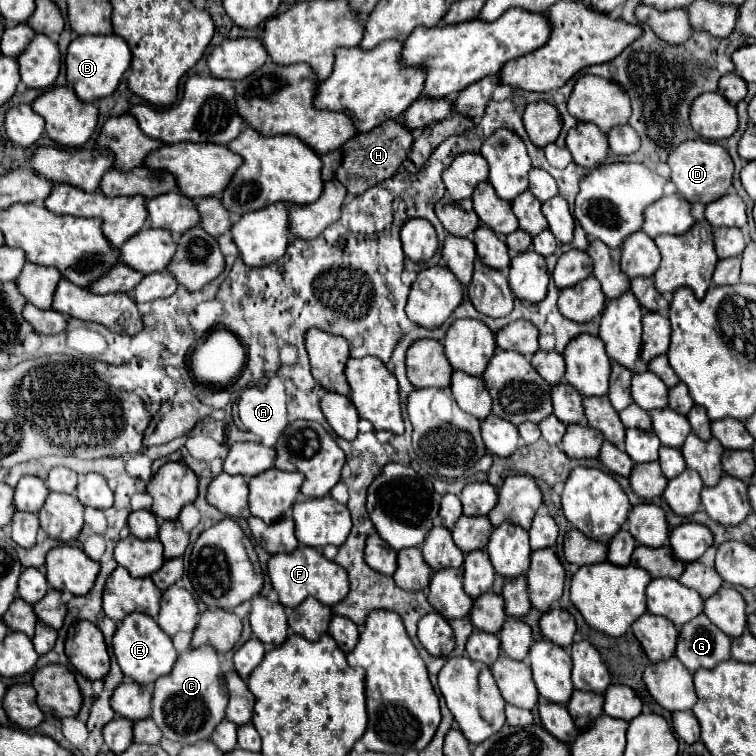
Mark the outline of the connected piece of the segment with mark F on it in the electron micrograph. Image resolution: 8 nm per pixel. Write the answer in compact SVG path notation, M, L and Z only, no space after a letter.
M299 546L291 554L271 556L269 564L267 564L267 572L271 578L273 590L279 594L279 602L283 606L291 606L291 608L299 606L307 596L317 598L325 606L335 606L349 592L347 572L339 564L327 560L319 550L309 548L309 546Z

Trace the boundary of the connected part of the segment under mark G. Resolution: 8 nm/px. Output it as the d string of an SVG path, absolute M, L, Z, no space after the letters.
M705 614L687 622L679 632L675 656L689 672L697 668L715 668L719 662L729 660L731 638L723 634Z

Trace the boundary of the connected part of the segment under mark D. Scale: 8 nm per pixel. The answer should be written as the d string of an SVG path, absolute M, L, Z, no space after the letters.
M705 140L681 142L669 154L669 166L671 166L671 182L677 186L679 194L691 204L693 202L709 204L725 196L733 180L733 160L727 154L727 150L715 142L705 142Z

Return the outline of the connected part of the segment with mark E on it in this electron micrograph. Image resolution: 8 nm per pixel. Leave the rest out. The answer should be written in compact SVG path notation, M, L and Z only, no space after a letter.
M133 612L129 614L117 628L115 636L113 636L113 654L117 658L117 664L121 668L121 672L125 676L131 676L137 684L153 684L159 676L169 674L169 670L173 668L175 660L177 660L177 652L173 648L171 638L159 628L159 624L141 614L141 612Z

